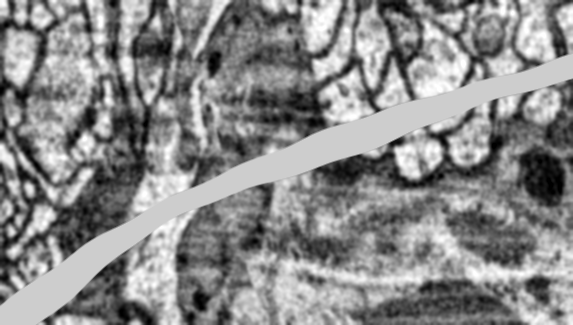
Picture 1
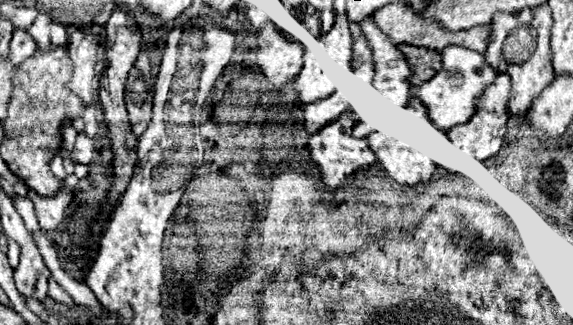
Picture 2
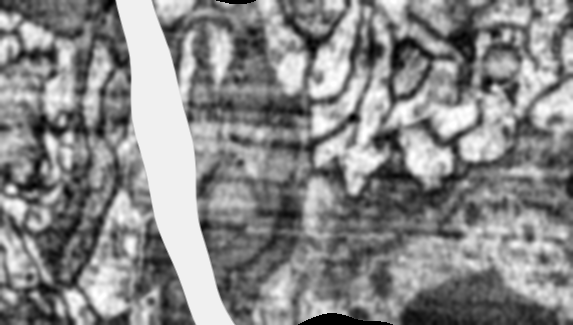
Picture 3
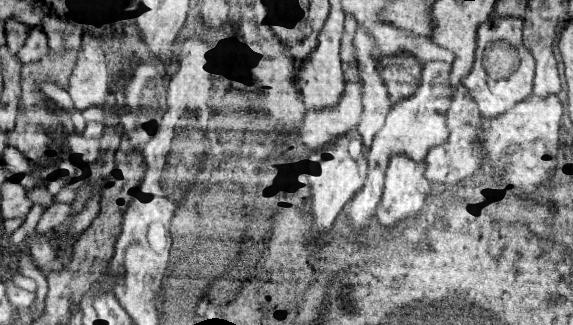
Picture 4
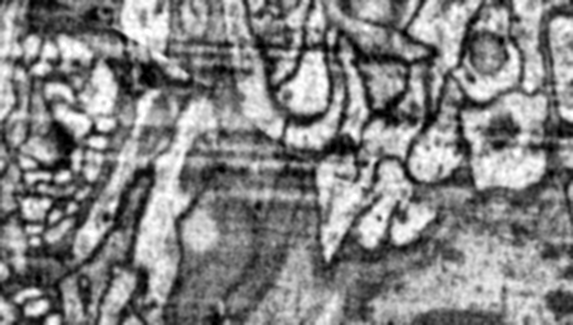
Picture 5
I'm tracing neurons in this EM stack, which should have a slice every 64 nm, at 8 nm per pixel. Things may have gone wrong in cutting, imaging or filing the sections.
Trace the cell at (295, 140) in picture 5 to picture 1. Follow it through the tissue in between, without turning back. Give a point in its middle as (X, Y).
(330, 65)

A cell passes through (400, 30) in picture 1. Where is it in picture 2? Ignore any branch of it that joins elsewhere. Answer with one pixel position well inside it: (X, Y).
(426, 62)

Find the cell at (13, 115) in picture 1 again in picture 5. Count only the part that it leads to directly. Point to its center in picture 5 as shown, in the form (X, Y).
(3, 155)

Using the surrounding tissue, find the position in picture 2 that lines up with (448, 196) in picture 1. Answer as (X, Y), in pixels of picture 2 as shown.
(444, 195)

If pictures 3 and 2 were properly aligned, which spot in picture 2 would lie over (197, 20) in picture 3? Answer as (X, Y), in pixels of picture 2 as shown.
(185, 35)

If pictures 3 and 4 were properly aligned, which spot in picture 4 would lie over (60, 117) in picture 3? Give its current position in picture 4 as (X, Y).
(93, 103)

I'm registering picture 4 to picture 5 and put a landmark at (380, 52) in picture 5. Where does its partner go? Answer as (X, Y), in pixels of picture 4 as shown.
(394, 58)

